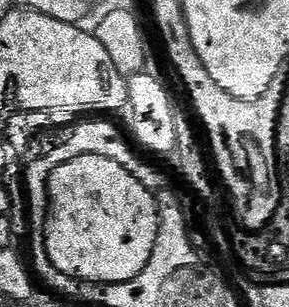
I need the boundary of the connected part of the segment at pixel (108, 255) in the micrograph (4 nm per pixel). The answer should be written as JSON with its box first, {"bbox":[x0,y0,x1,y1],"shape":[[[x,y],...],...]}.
{"bbox":[45,155,159,285],"shape":[[[81,155],[77,159],[69,159],[69,163],[62,163],[61,167],[57,167],[57,171],[53,171],[47,184],[47,200],[49,208],[45,229],[45,247],[53,267],[65,276],[80,281],[97,281],[105,285],[112,285],[133,279],[149,263],[149,255],[153,255],[153,247],[157,243],[159,234],[159,201],[156,194],[141,187],[141,183],[137,183],[137,179],[133,179],[133,175],[129,175],[129,171],[125,171],[125,167],[121,167],[121,163],[113,163],[113,159],[105,159],[105,155]]]}

